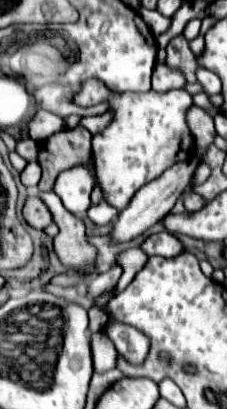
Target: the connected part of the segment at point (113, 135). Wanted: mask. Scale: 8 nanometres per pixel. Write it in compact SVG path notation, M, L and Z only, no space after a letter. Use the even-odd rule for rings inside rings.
M86 81L80 93L74 97L78 105L96 105L108 101L110 109L116 109L112 125L102 133L92 137L92 153L96 161L96 177L104 195L104 201L118 211L124 211L134 193L160 177L176 161L186 161L194 155L194 139L186 125L186 109L192 105L192 95L184 89L172 89L168 93L124 93L116 95L106 89L100 81ZM188 139L188 149L182 147L182 141Z

